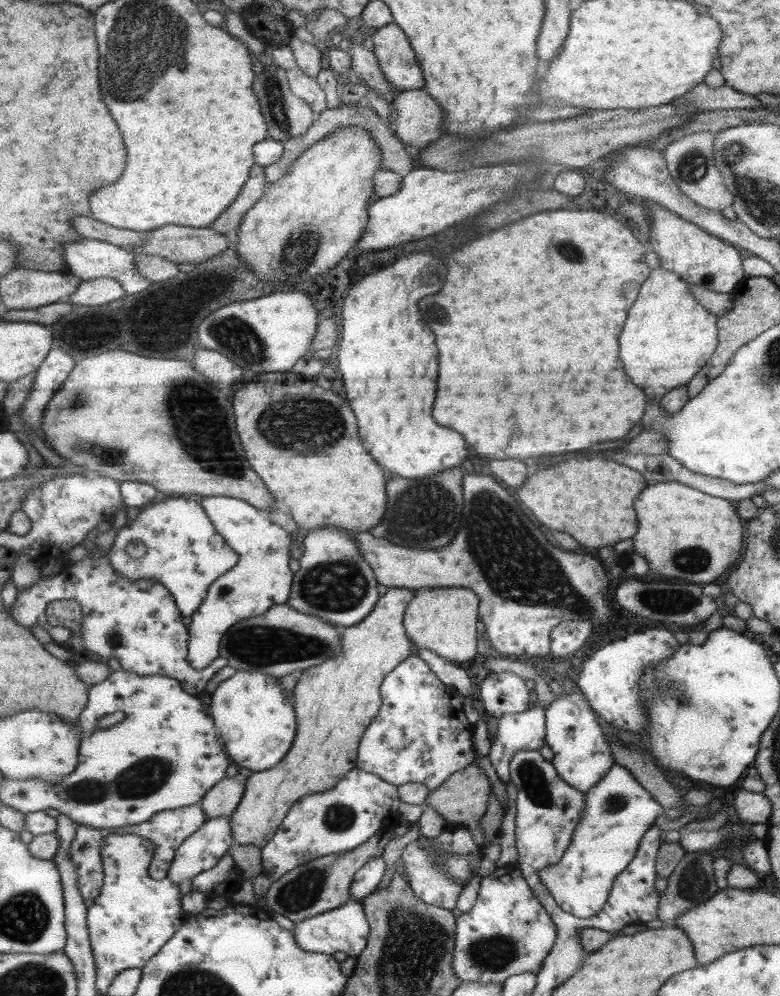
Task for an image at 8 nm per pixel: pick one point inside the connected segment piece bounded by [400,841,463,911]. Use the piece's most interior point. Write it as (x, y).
(429, 884)

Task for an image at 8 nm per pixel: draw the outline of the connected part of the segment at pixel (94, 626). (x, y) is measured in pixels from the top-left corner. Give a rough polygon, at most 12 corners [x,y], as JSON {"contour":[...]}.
{"contour":[[108,556],[66,562],[18,590],[10,616],[191,695],[227,664],[187,660],[187,620],[157,580]]}

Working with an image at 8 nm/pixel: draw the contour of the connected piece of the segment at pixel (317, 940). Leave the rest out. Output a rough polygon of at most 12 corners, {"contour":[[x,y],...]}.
{"contour":[[362,904],[296,922],[302,950],[357,957],[370,930]]}

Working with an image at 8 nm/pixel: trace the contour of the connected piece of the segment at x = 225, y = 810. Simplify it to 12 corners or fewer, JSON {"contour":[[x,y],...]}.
{"contour":[[225,777],[200,803],[207,820],[231,817],[245,784]]}

